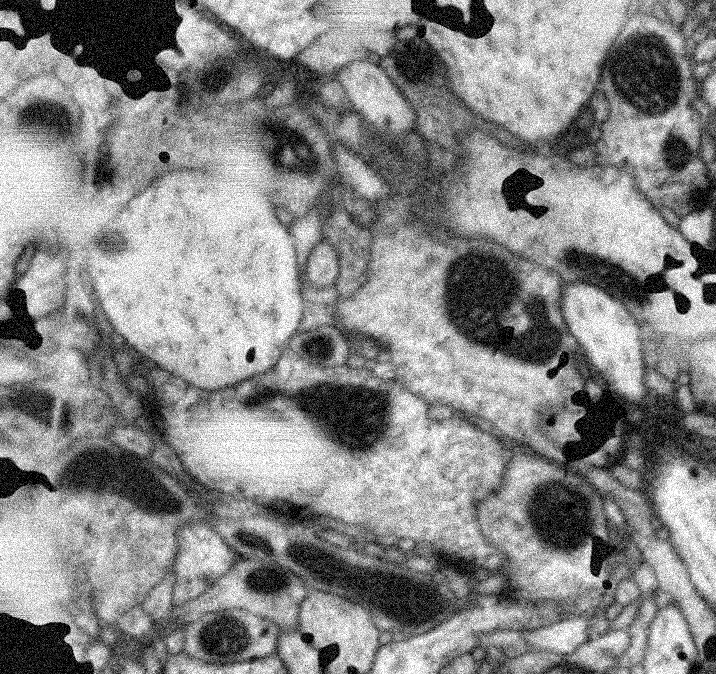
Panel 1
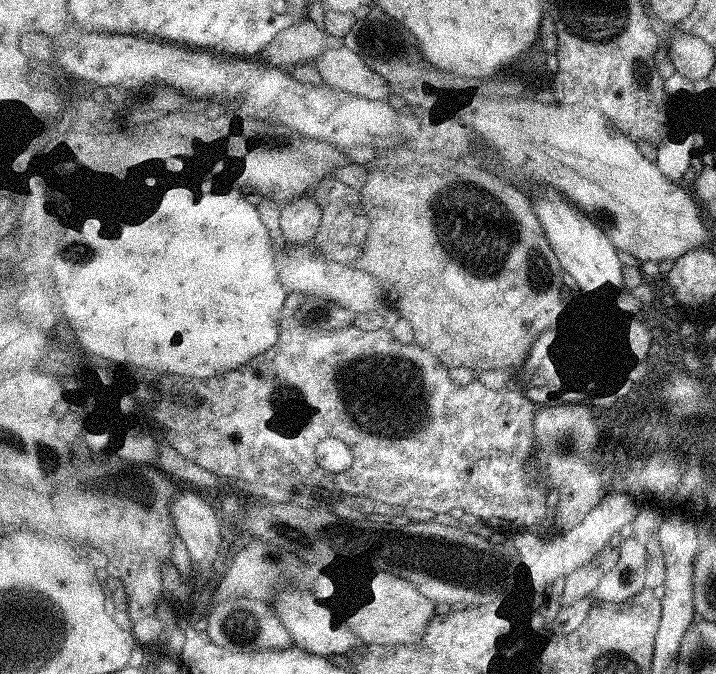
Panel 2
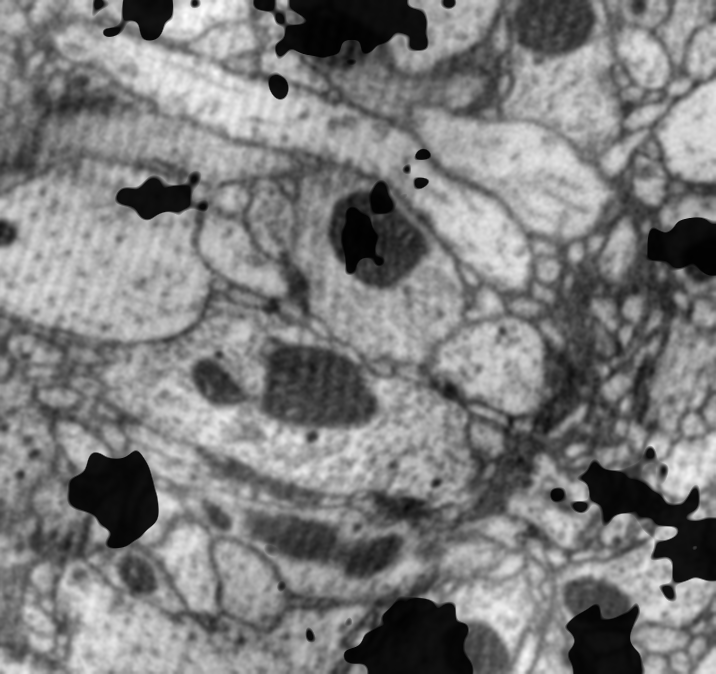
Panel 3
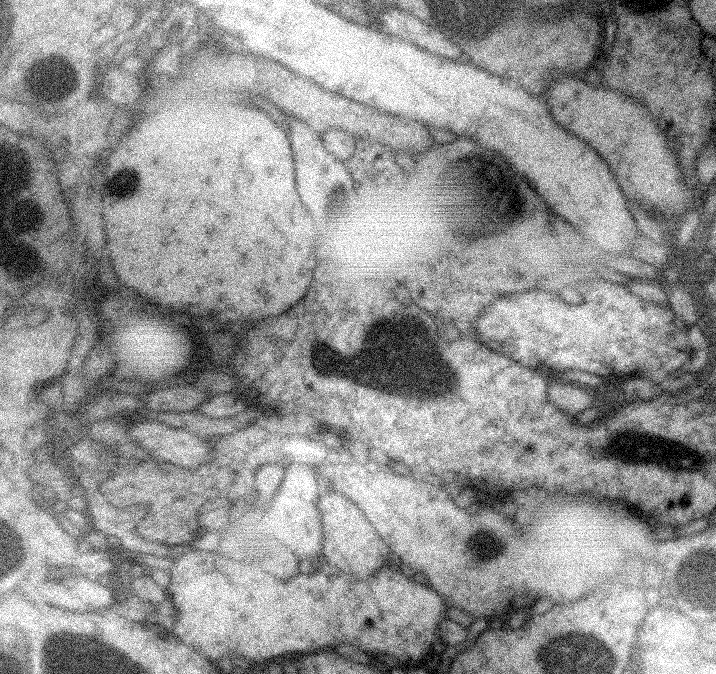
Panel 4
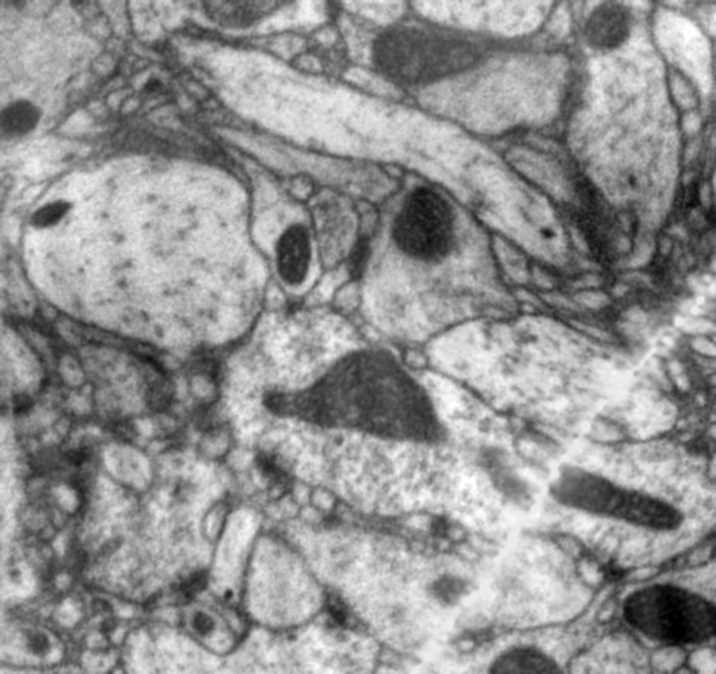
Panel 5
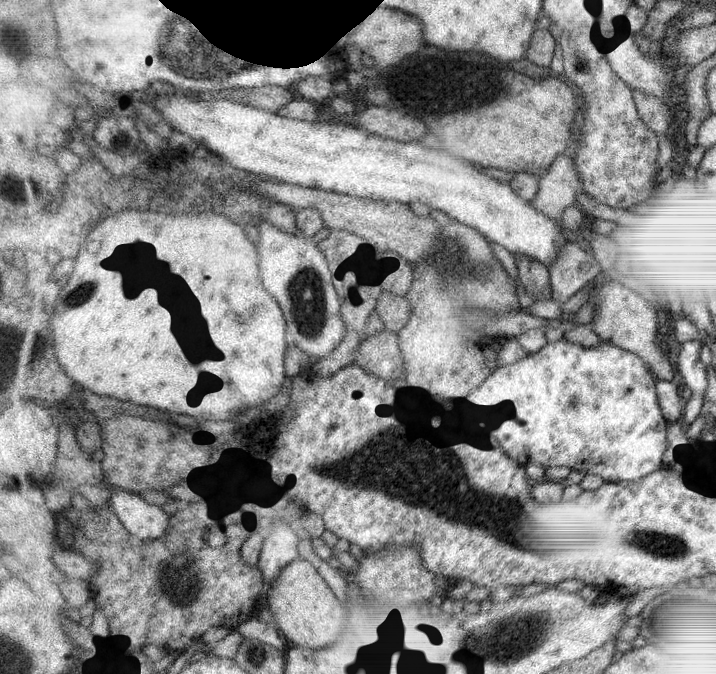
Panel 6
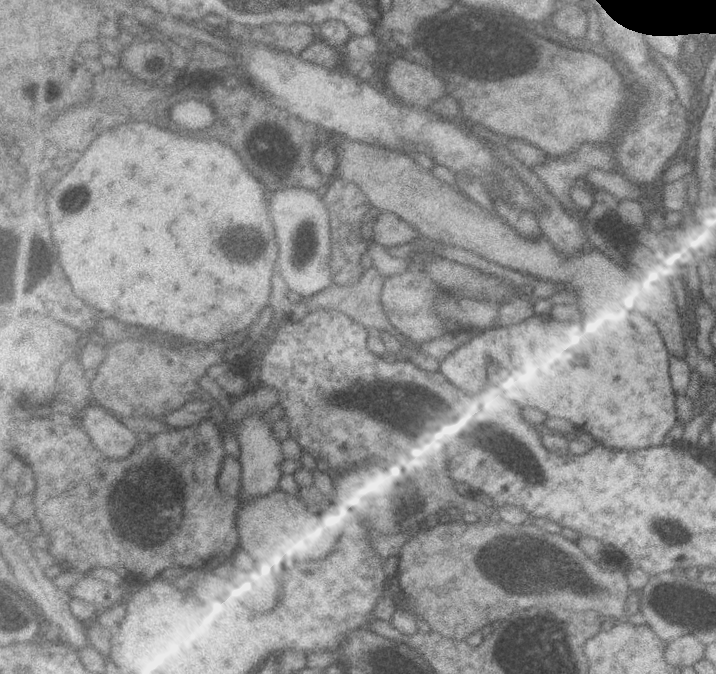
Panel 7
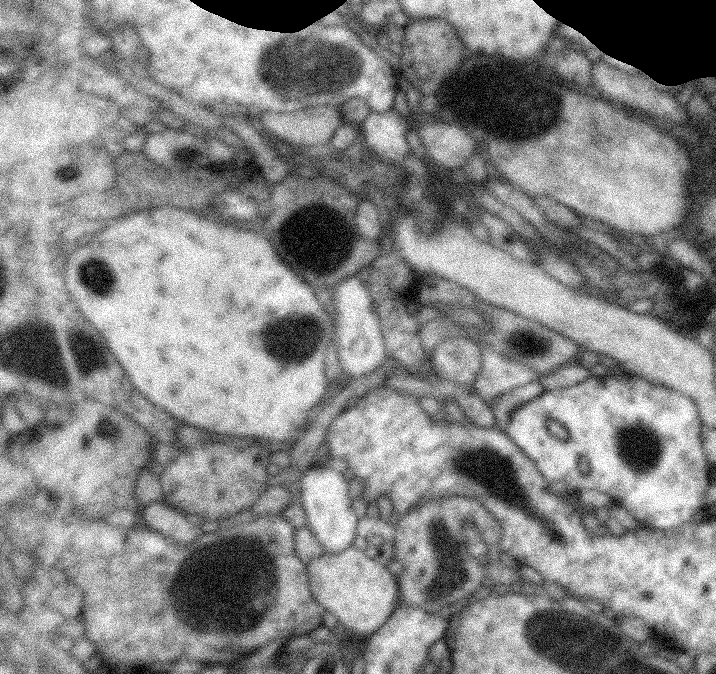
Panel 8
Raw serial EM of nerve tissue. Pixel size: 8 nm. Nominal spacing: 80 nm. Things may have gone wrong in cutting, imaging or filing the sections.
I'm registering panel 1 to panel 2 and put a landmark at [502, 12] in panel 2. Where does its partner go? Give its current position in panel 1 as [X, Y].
[556, 62]

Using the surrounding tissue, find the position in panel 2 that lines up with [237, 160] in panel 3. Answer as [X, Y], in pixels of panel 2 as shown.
[309, 171]

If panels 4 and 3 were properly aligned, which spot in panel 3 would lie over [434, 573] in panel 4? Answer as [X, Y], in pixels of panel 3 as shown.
[334, 592]

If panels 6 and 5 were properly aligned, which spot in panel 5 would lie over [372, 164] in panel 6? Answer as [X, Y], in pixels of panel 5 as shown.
[363, 126]

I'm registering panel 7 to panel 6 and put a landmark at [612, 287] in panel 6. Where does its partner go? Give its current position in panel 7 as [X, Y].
[613, 270]

